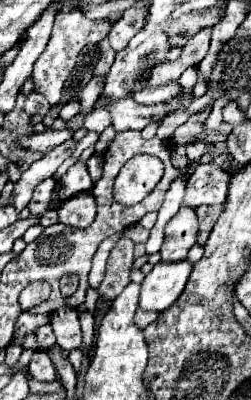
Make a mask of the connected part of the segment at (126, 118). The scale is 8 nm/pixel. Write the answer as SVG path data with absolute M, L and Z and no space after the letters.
M102 94L96 100L96 106L106 106L112 116L112 126L116 132L122 130L142 130L154 120L162 120L168 114L166 104L136 104L132 98L122 98L118 102L110 102L110 98L102 98Z

